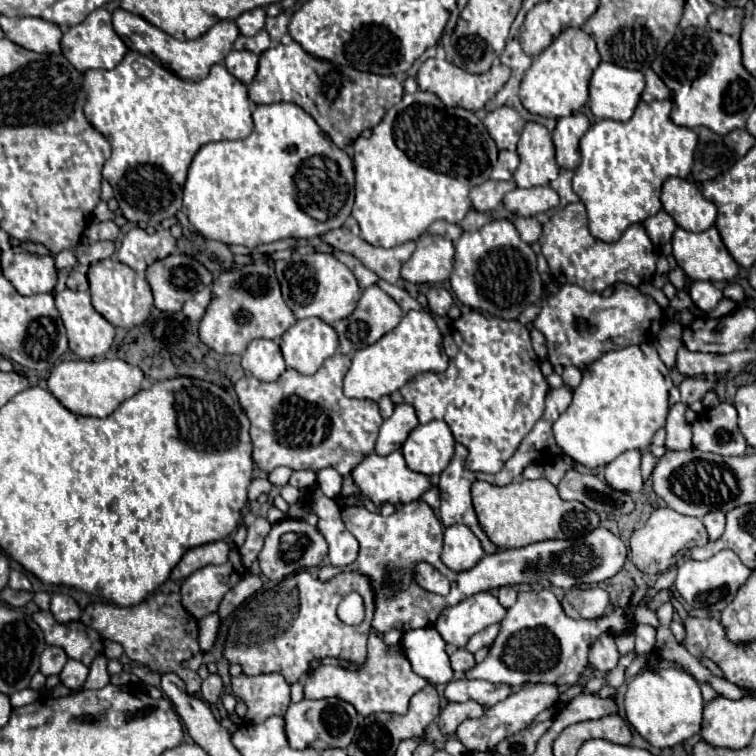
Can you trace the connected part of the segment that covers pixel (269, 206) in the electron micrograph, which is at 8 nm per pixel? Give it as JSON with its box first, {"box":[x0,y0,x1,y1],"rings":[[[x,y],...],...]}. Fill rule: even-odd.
{"box":[182,102,354,248],"rings":[[[278,102],[254,106],[254,132],[244,140],[210,142],[198,150],[184,184],[182,212],[206,238],[248,248],[278,242],[290,236],[300,240],[316,238],[350,216],[354,204],[354,168],[350,156],[334,146],[314,118],[296,104]]]}

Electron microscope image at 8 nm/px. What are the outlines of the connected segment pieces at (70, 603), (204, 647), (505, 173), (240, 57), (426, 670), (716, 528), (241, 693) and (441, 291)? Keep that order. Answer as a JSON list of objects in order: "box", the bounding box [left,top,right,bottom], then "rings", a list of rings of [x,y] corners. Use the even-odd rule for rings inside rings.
[{"box":[50,594,80,622],"rings":[[[54,594],[52,596],[52,602],[50,602],[50,612],[54,614],[54,618],[58,622],[72,622],[72,620],[78,620],[80,618],[80,606],[78,602],[68,596],[68,594]]]},{"box":[198,614,220,652],"rings":[[[210,614],[206,618],[202,618],[198,622],[200,626],[200,650],[202,652],[210,652],[212,646],[214,646],[214,640],[216,640],[216,630],[218,630],[218,624],[220,624],[220,618],[218,614]]]},{"box":[490,150,518,180],"rings":[[[500,150],[497,162],[492,166],[490,178],[492,180],[512,180],[518,168],[518,154]]]},{"box":[224,50,258,84],"rings":[[[232,50],[226,60],[224,60],[226,68],[230,74],[234,74],[240,82],[250,84],[256,76],[258,70],[258,56],[250,50]]]},{"box":[402,626,452,684],"rings":[[[434,626],[408,630],[402,638],[404,654],[412,662],[412,670],[430,684],[448,684],[452,680],[452,666],[446,654],[446,642]]]},{"box":[702,510,726,540],"rings":[[[714,510],[714,512],[708,512],[704,518],[702,518],[706,530],[708,530],[708,536],[710,540],[716,540],[722,536],[724,532],[724,524],[726,524],[726,516],[720,512],[720,510]]]},{"box":[232,674,290,722],"rings":[[[258,674],[258,676],[234,676],[232,692],[248,706],[246,722],[264,722],[270,716],[284,716],[290,706],[290,684],[282,674]]]},{"box":[426,286,452,316],"rings":[[[432,286],[428,290],[426,298],[428,298],[428,306],[430,306],[432,314],[436,314],[436,316],[448,314],[448,310],[452,306],[452,294],[444,286]]]}]

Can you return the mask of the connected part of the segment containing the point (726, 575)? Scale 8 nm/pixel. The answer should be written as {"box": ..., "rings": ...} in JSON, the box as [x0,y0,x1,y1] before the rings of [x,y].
{"box":[674,550,752,612],"rings":[[[722,550],[718,554],[714,554],[708,560],[686,560],[676,574],[676,582],[674,588],[680,592],[680,596],[692,606],[692,608],[702,608],[708,612],[720,612],[724,606],[728,606],[732,602],[732,598],[736,596],[738,588],[746,582],[748,574],[752,570],[748,566],[744,566],[740,562],[740,558],[732,552],[732,550]]]}

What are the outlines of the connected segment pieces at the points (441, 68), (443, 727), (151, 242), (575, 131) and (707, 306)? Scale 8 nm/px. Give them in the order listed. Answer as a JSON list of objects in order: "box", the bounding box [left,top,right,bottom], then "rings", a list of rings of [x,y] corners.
[{"box":[418,58,510,112],"rings":[[[428,58],[418,70],[420,90],[434,92],[446,106],[462,106],[472,112],[484,108],[484,104],[490,98],[494,98],[494,94],[500,90],[500,86],[504,86],[504,82],[508,82],[508,78],[510,78],[510,68],[504,64],[494,64],[484,74],[468,74],[466,70],[450,64],[448,60],[442,60],[442,58]]]},{"box":[440,700,484,734],"rings":[[[466,700],[466,702],[448,702],[448,706],[440,712],[440,732],[442,734],[454,734],[458,724],[468,720],[468,718],[480,718],[484,714],[484,708],[474,702],[474,700]]]},{"box":[116,226,174,272],"rings":[[[134,226],[122,240],[116,256],[126,266],[132,266],[136,272],[144,272],[156,260],[166,258],[174,252],[174,237],[169,229],[148,234],[146,230]]]},{"box":[552,112,590,170],"rings":[[[582,112],[570,114],[566,118],[560,118],[554,132],[552,132],[552,142],[556,148],[556,162],[560,168],[574,170],[580,162],[580,150],[578,142],[582,134],[588,130],[590,122]]]},{"box":[690,282,722,310],"rings":[[[694,282],[690,286],[690,298],[700,310],[712,310],[722,300],[722,292],[712,282]]]}]

